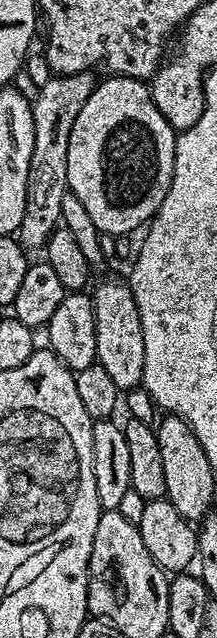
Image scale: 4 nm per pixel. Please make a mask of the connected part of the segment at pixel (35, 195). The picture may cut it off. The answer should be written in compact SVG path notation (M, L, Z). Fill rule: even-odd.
M90 73L81 75L54 75L40 86L40 97L32 100L34 112L34 140L32 141L32 161L28 169L28 189L24 217L20 221L16 238L27 249L45 248L52 232L58 230L62 222L60 201L68 193L68 137L72 137L72 125L76 125L76 113L84 109L84 101L94 91L95 76Z

